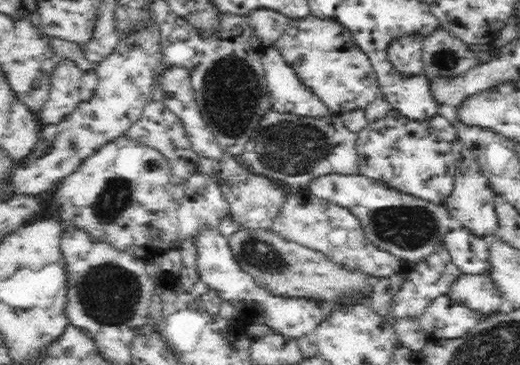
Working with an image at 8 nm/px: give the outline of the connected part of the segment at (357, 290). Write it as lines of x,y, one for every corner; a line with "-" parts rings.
239,228
228,237
233,256
240,267
249,273
258,286
280,297
297,297
333,305
367,305
374,291
371,283
377,278
359,269
346,269
332,261
320,250
311,249
295,242
285,241
272,229

